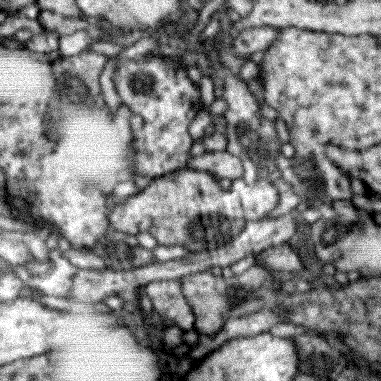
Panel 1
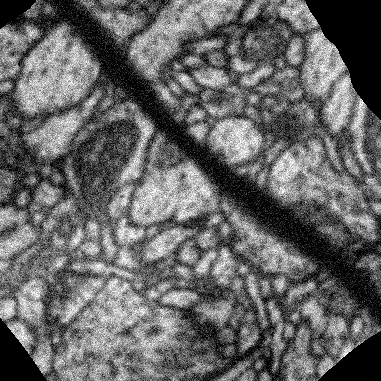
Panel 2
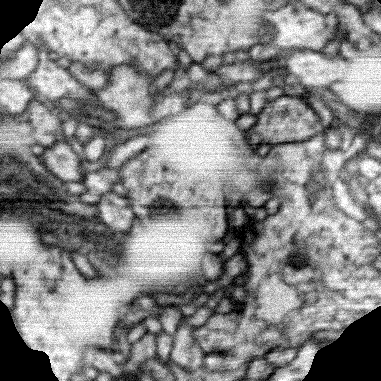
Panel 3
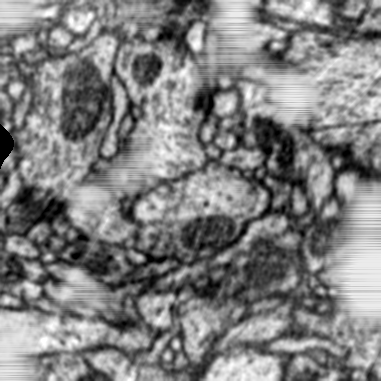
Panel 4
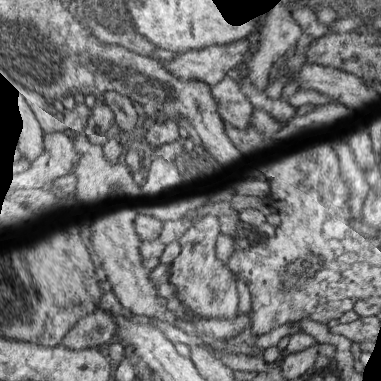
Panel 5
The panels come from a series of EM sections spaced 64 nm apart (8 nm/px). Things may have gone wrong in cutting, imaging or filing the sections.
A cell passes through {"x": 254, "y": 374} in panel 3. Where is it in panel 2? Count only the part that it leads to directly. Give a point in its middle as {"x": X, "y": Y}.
{"x": 247, "y": 80}

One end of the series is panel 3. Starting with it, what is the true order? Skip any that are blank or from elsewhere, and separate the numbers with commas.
3, 5, 1, 4, 2

